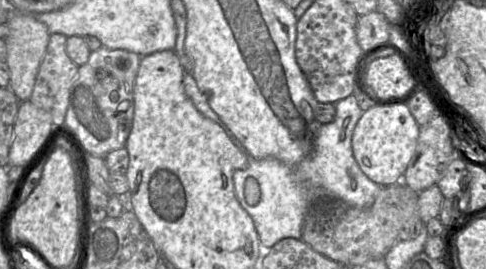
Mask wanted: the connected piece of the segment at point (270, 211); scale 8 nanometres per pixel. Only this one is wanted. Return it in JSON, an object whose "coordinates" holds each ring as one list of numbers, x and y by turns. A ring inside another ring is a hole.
{"coordinates":[[184,72,183,86,196,109,203,116,217,123,232,143,247,157,248,168,236,169,233,172,233,184,236,198,251,216,263,249,270,249,284,238,301,239,308,212,321,200,342,201,345,205,357,208,369,208,373,204,382,187,371,181,361,171,353,156,353,131,363,114,354,95,333,103,336,109,335,118,332,122,320,126,310,158,302,160,298,165,286,165,276,158,253,157,212,110,207,98,188,72],[249,177,255,178,260,187,260,200,254,206,247,203,244,195,244,184]]}

